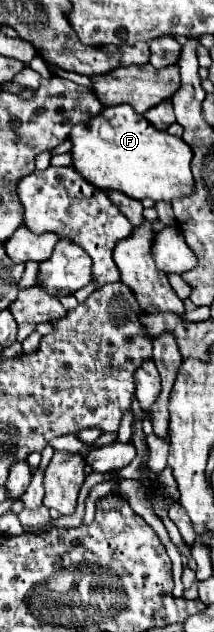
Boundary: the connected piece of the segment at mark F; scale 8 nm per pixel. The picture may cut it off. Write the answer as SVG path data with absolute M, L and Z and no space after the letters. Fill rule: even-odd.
M105 107L91 123L87 123L87 127L83 127L83 123L73 127L69 141L73 143L71 167L101 191L119 191L133 199L149 197L153 201L173 201L195 189L191 147L183 139L147 123L133 107Z

